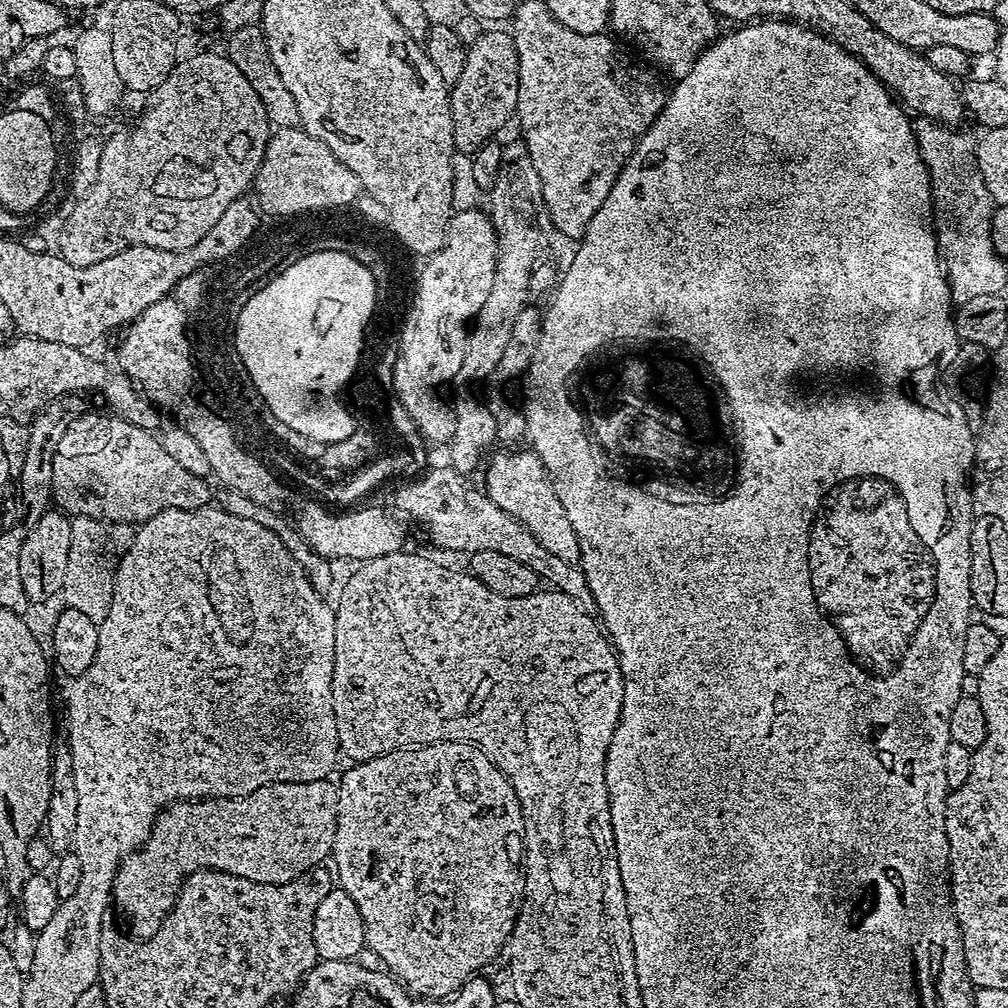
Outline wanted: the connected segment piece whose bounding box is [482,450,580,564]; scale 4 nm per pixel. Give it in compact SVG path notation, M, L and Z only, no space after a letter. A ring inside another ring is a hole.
M532 450L500 451L504 452L491 453L492 461L488 460L483 469L483 472L485 471L483 491L487 492L494 502L498 502L502 510L518 518L518 522L522 522L522 526L526 526L530 534L534 534L534 538L538 538L538 542L546 546L546 550L550 550L552 554L558 554L562 562L577 563L580 558L580 546L574 534L574 526L570 526L570 518L566 510L562 510L562 502L558 502L558 494L539 456Z

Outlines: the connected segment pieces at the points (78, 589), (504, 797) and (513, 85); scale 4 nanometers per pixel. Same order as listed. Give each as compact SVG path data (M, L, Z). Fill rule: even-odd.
M78 516L70 526L70 558L66 562L66 582L62 600L67 607L82 610L86 618L97 622L106 618L112 601L116 599L116 571L120 557L134 535L128 526L117 526L103 520Z
M442 740L434 744L421 744L419 746L409 746L407 748L397 748L395 752L387 752L381 756L375 756L369 760L361 760L353 763L352 768L348 768L344 772L344 777L338 780L338 791L340 794L340 805L338 806L338 814L336 815L336 837L332 843L332 851L330 853L331 859L336 859L336 868L334 867L334 876L338 881L339 887L344 889L346 894L350 894L350 898L354 898L354 902L358 906L364 925L366 926L366 944L372 952L381 960L383 967L387 969L391 975L395 976L409 992L421 998L447 998L453 994L459 993L460 989L477 975L500 951L505 951L506 945L511 941L512 931L516 925L517 920L520 919L520 906L524 899L524 869L522 867L522 857L526 851L525 840L525 818L524 811L520 805L518 794L514 790L512 783L508 781L508 777L504 775L496 763L492 761L491 756L488 756L480 748L474 744L461 742L458 740Z
M481 31L477 38L467 49L468 57L462 76L455 84L451 85L450 95L452 97L452 121L454 122L454 146L457 152L474 154L483 144L489 143L492 136L508 119L516 116L516 103L518 102L518 50L511 35L504 32Z

